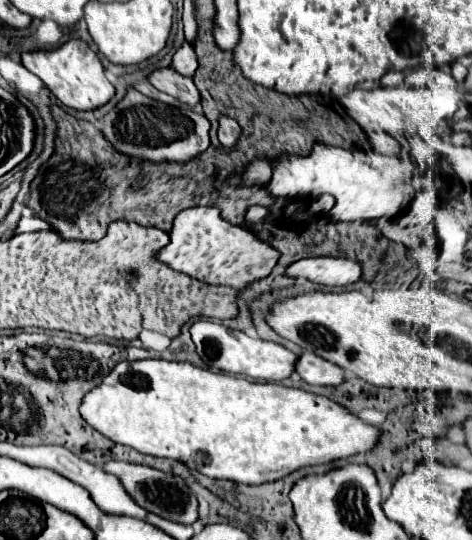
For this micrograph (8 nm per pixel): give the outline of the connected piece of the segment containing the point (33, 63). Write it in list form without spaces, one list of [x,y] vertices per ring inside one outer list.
[[[68,41],[54,51],[40,51],[40,53],[24,53],[22,63],[28,71],[38,75],[44,85],[66,105],[78,111],[92,111],[106,105],[114,95],[116,89],[104,75],[104,67],[96,53],[84,41]]]

